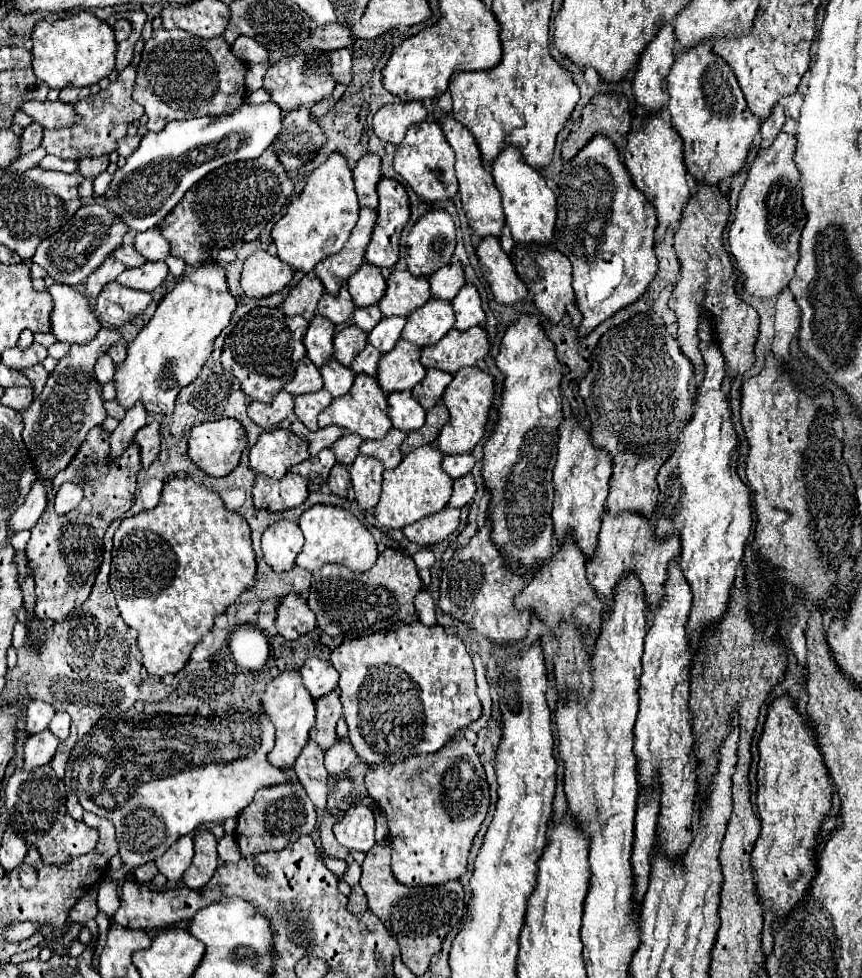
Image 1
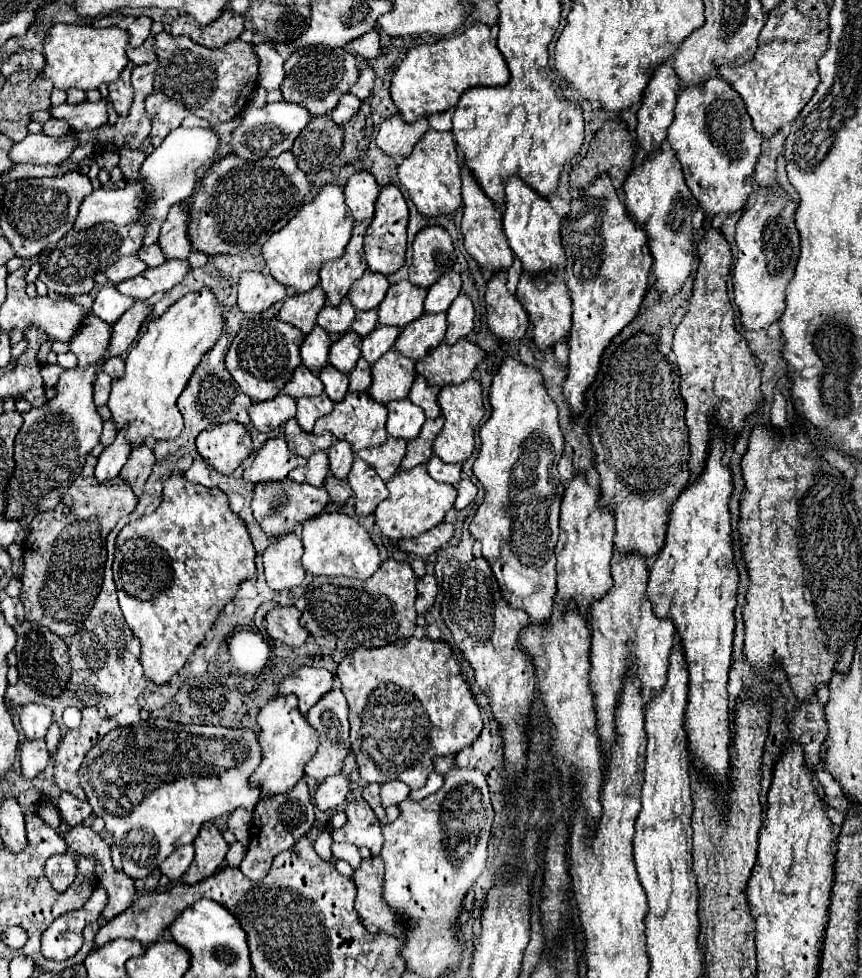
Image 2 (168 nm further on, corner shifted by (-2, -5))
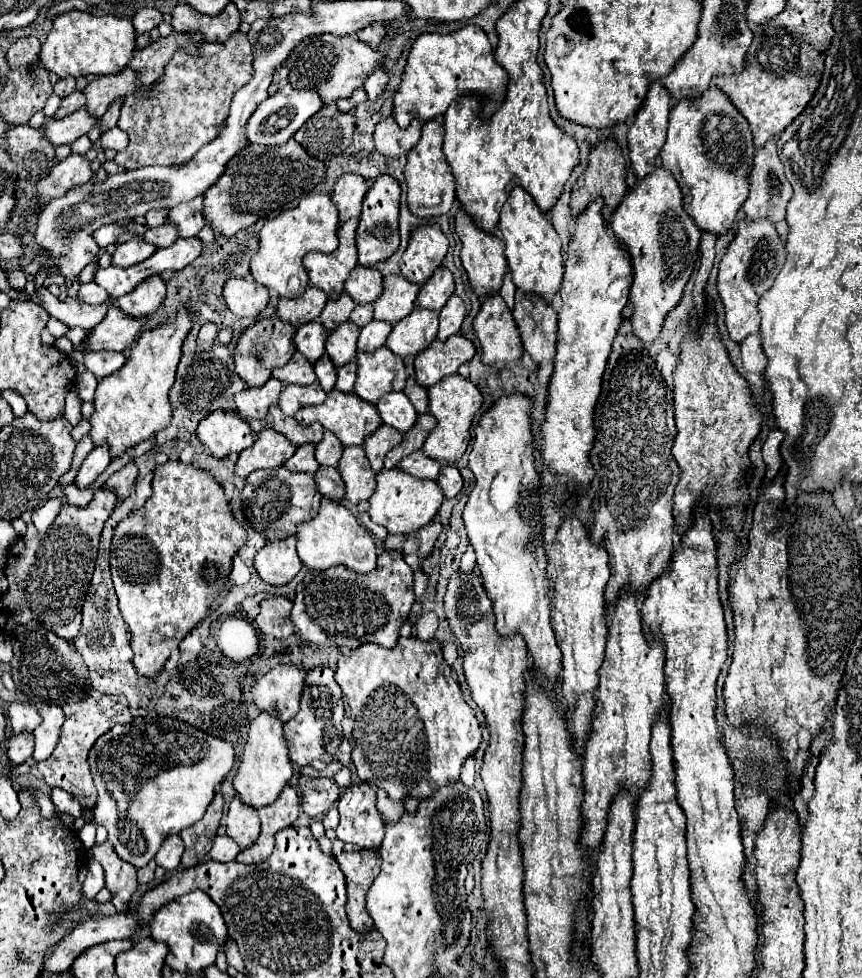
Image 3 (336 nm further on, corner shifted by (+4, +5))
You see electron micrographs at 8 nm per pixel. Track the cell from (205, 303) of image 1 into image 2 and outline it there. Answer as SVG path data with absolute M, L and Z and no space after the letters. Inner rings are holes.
M211 288L185 294L163 316L147 324L147 332L127 352L125 372L121 378L113 380L107 402L117 428L121 430L129 426L127 438L131 444L137 444L139 440L143 442L145 438L169 440L179 436L183 430L183 418L175 402L185 390L203 354L215 346L223 324L223 306L217 302L215 290Z

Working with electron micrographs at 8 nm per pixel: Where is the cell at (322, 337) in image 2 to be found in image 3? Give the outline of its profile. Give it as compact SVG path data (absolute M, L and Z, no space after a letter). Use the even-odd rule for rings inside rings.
M309 322L295 334L295 346L309 362L317 362L325 354L325 340L327 330L319 322Z

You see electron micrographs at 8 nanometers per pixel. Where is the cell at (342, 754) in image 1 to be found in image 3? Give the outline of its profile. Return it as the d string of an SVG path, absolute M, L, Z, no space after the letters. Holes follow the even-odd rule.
M299 778L301 808L309 818L325 814L339 798L339 786L331 778Z

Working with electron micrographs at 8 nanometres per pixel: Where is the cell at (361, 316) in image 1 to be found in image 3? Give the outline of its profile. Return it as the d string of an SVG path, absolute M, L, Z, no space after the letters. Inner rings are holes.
M363 304L363 306L355 306L355 310L351 312L349 318L353 324L357 324L359 328L363 328L365 324L369 324L373 320L373 306L371 304Z

